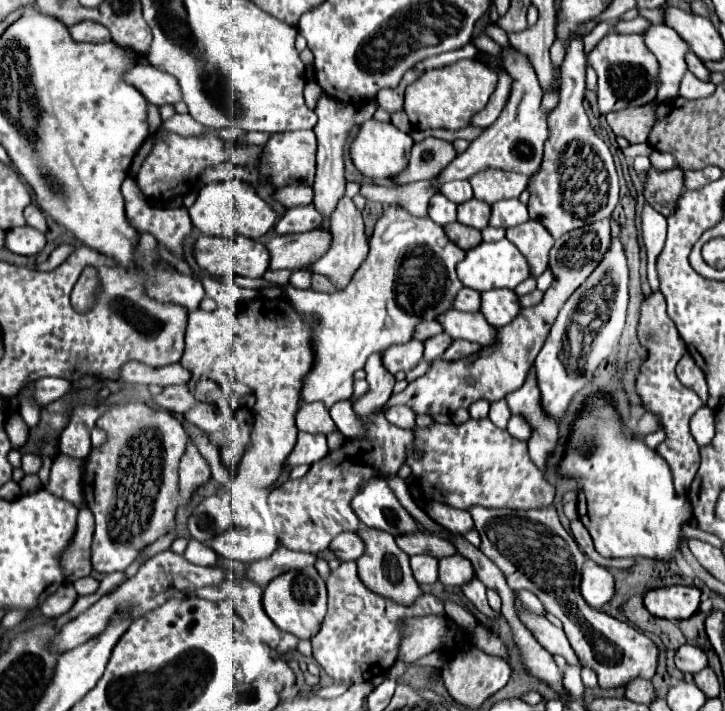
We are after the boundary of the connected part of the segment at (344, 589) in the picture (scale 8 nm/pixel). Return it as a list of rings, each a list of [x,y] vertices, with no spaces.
[[[342,562],[336,570],[330,572],[326,578],[328,588],[328,612],[326,618],[312,636],[312,658],[324,668],[324,672],[338,680],[338,682],[360,682],[370,680],[374,676],[386,674],[392,664],[396,662],[396,652],[400,644],[400,628],[398,620],[410,618],[410,616],[444,616],[442,602],[432,594],[422,594],[420,600],[416,600],[410,606],[396,604],[394,600],[388,600],[364,586],[364,582],[358,578],[356,562]]]

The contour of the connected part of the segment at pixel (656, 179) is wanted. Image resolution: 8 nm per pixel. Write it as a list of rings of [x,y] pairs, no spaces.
[[[650,168],[644,176],[644,198],[646,202],[660,212],[662,216],[670,216],[674,212],[674,206],[682,194],[682,170],[656,170]]]

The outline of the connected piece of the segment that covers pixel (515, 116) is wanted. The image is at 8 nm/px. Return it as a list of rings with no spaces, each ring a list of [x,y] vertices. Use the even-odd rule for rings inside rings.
[[[502,50],[502,56],[490,56],[488,64],[494,70],[504,70],[512,78],[512,90],[508,104],[504,106],[498,120],[488,126],[470,146],[466,152],[458,154],[456,160],[452,160],[438,176],[438,186],[448,180],[468,180],[472,174],[486,170],[486,168],[498,168],[498,170],[510,170],[520,172],[526,176],[532,176],[540,168],[544,142],[548,138],[548,126],[546,126],[546,112],[540,108],[542,102],[542,90],[538,84],[536,70],[528,56],[518,54],[516,50]]]

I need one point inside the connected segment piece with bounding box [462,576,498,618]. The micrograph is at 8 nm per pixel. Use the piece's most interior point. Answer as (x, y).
(475, 591)

